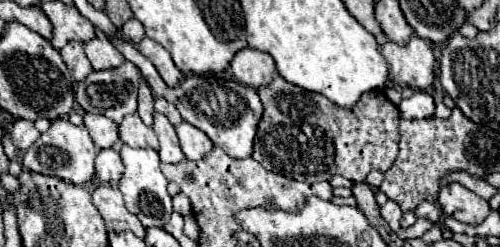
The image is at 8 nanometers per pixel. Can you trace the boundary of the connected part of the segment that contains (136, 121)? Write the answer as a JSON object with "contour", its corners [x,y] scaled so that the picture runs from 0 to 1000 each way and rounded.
{"contour":[[[274,466],[246,474],[246,490],[238,498],[238,563],[250,587],[258,587],[258,595],[302,595],[302,603],[318,603],[314,547]]]}

